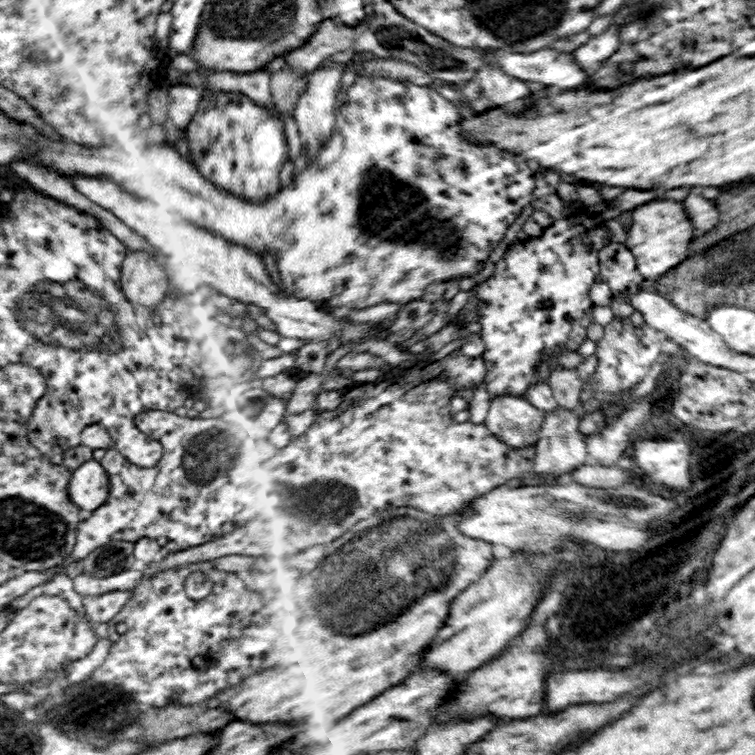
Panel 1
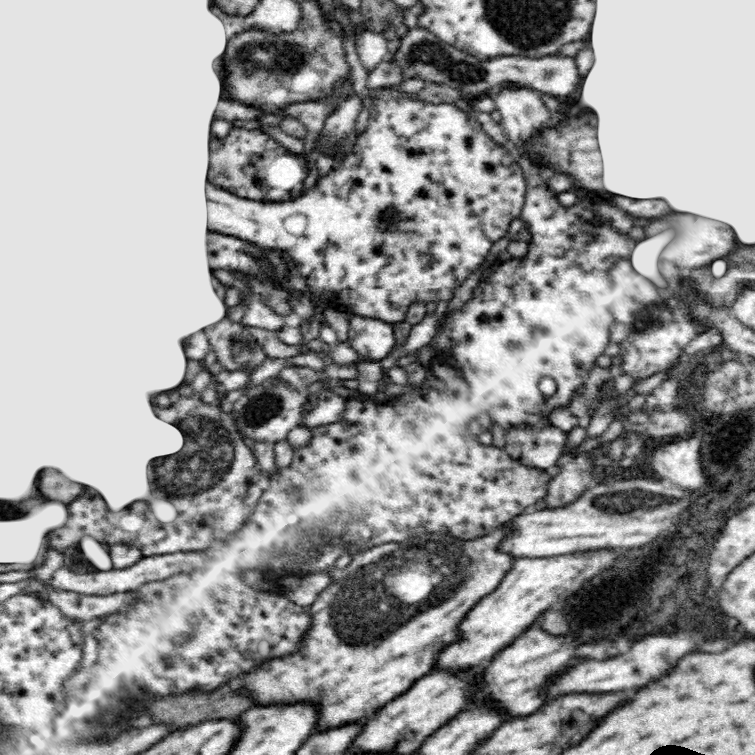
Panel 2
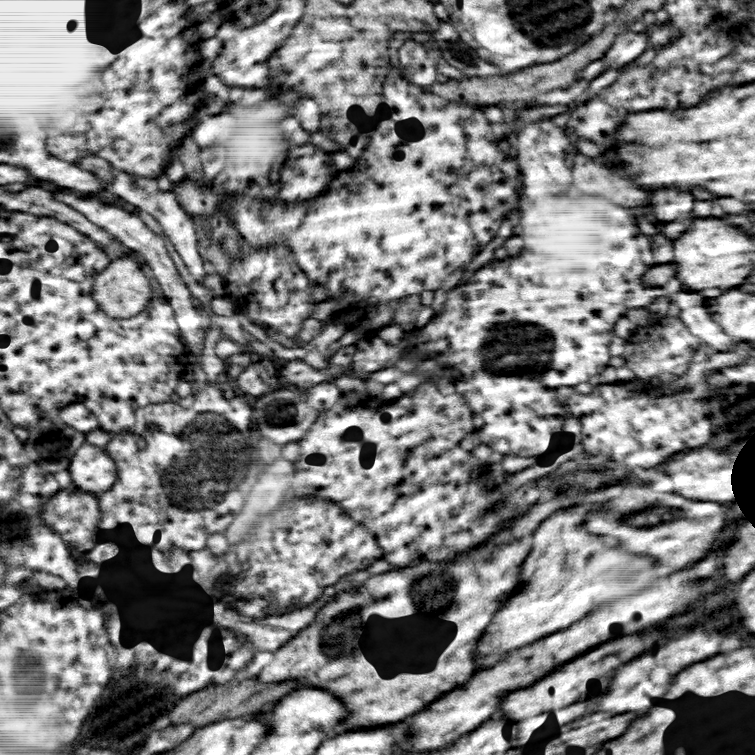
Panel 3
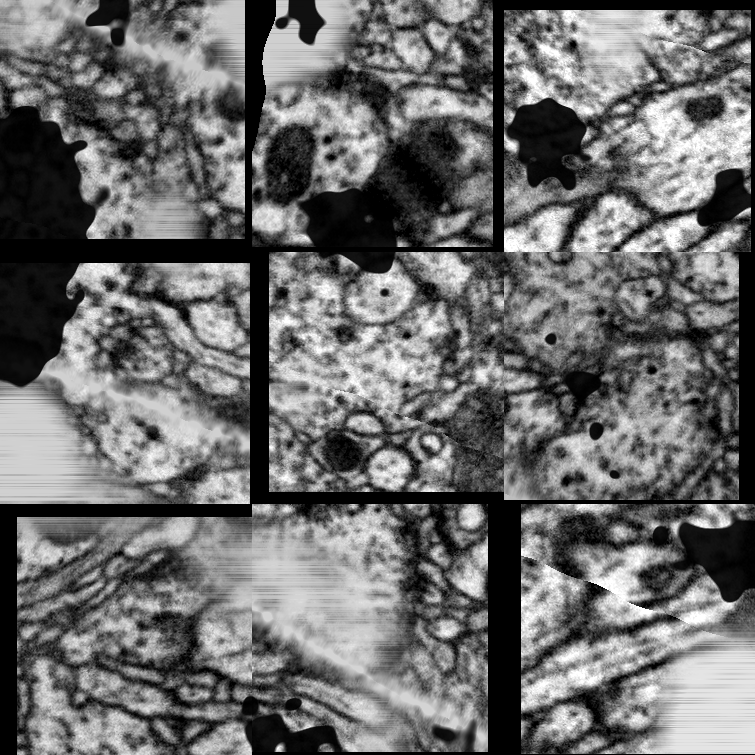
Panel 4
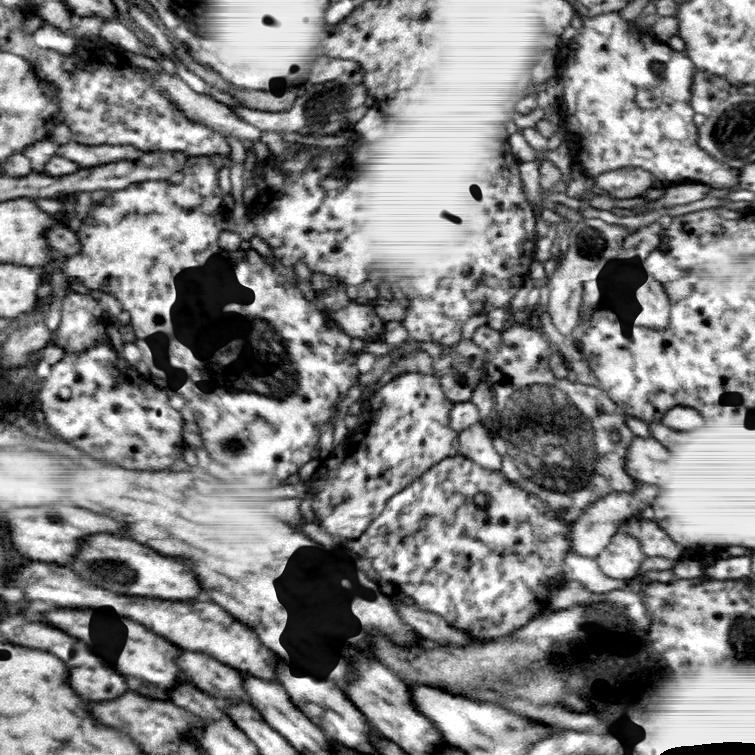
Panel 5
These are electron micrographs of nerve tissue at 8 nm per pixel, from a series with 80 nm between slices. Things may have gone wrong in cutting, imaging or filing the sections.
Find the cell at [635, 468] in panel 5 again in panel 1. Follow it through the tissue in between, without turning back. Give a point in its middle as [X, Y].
[89, 487]

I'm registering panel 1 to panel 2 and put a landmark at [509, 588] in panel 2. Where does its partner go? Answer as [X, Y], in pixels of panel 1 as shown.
[505, 578]

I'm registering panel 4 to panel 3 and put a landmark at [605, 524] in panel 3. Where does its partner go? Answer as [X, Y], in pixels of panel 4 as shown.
[618, 517]

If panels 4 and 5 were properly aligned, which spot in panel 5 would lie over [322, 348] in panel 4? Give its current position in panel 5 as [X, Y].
[689, 343]

